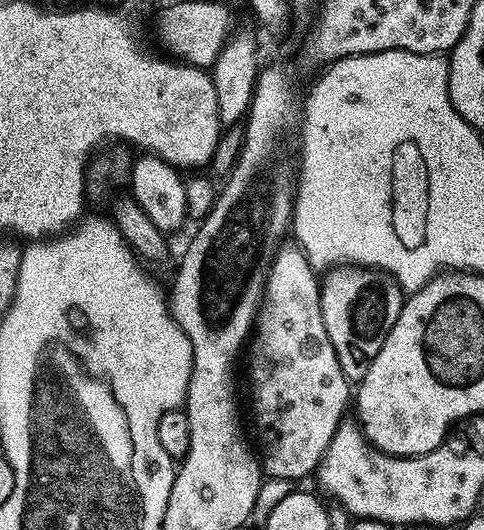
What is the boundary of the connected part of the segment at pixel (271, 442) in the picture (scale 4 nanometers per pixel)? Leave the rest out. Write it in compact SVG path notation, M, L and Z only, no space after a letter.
M297 245L290 246L280 246L274 252L273 258L265 272L263 298L259 304L259 314L255 317L255 326L249 340L249 346L245 351L245 363L247 359L247 383L251 386L251 411L255 414L255 427L259 430L259 443L263 446L263 455L261 451L262 470L273 478L289 478L302 481L310 471L312 474L318 468L329 441L333 439L333 433L337 431L339 424L344 422L345 415L343 415L343 410L347 407L347 398L350 395L352 398L353 387L345 377L345 373L337 361L337 353L333 349L333 341L329 341L329 333L325 333L325 317L321 317L321 301L319 300L320 276L305 257L303 250Z

